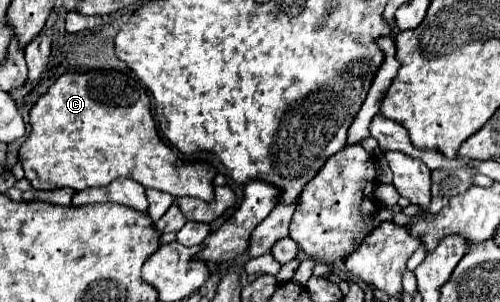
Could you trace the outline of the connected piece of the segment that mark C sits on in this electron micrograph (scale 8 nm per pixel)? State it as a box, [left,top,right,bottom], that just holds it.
[19,73,215,201]

